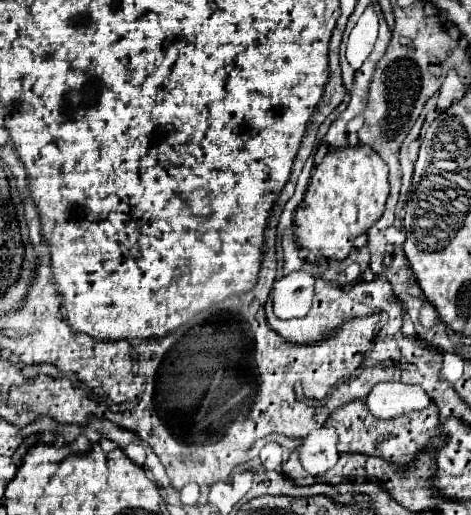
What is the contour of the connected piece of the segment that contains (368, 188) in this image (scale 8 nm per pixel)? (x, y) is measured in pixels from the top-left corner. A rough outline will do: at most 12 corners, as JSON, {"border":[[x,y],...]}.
{"border":[[333,149],[295,209],[295,243],[343,261],[381,219],[389,167]]}

